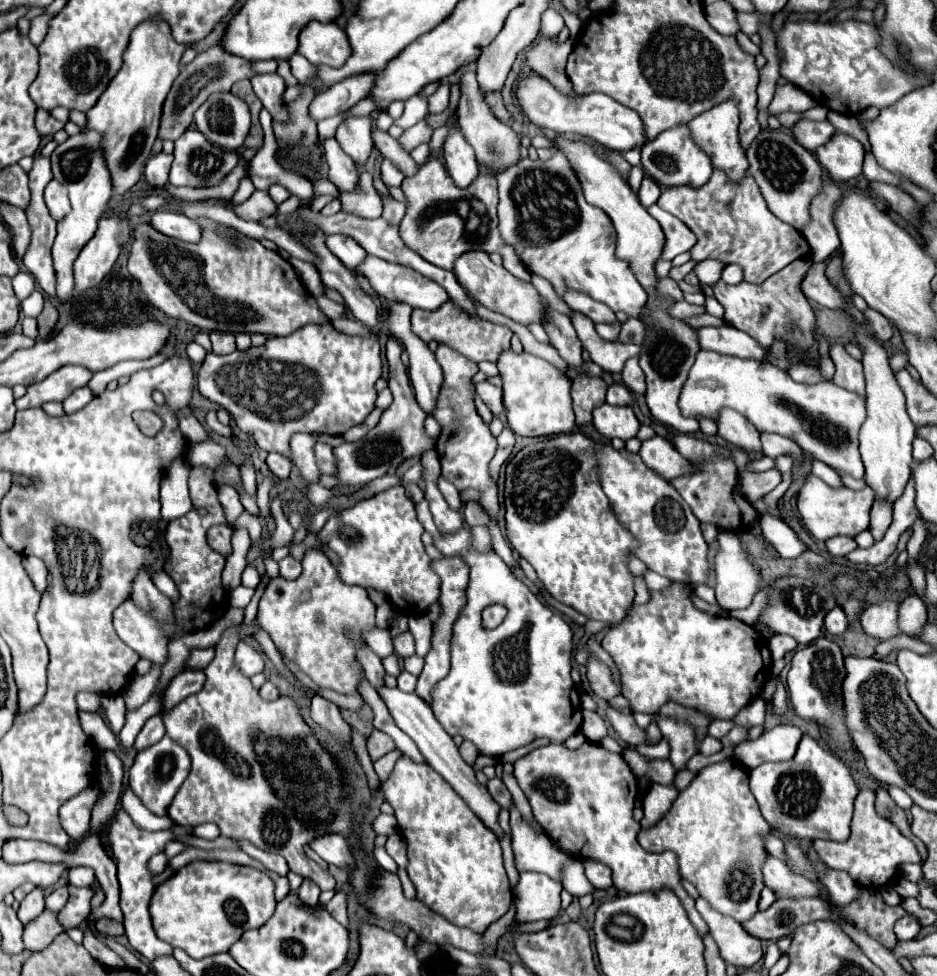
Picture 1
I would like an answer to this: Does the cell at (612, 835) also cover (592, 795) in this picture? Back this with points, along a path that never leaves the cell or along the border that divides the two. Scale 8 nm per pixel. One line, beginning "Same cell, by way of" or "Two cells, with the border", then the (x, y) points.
Same cell, by way of (606, 815)

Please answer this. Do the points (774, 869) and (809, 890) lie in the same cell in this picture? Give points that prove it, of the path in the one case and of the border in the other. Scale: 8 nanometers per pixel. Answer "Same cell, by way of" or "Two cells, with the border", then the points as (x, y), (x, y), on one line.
Same cell, by way of (793, 891)

